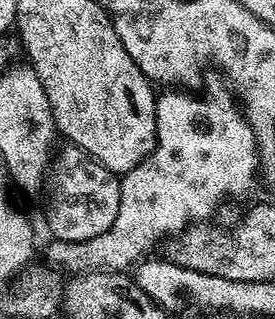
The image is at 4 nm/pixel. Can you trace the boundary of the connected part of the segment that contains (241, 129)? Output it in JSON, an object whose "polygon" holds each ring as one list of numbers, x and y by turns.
{"polygon":[[165,91,157,97,157,141,145,161,120,178,119,211,115,223,111,223,103,235,95,235,95,239,60,242,59,248,65,253,54,255,54,266,62,265,69,275,128,270,128,265,136,266,142,258,152,254,149,252,156,247,160,237,168,238,194,223,212,218,217,206,226,199,241,199,241,177,245,177,245,169,259,169,257,140,244,112,235,104,232,92,224,92,192,97,189,91]]}

